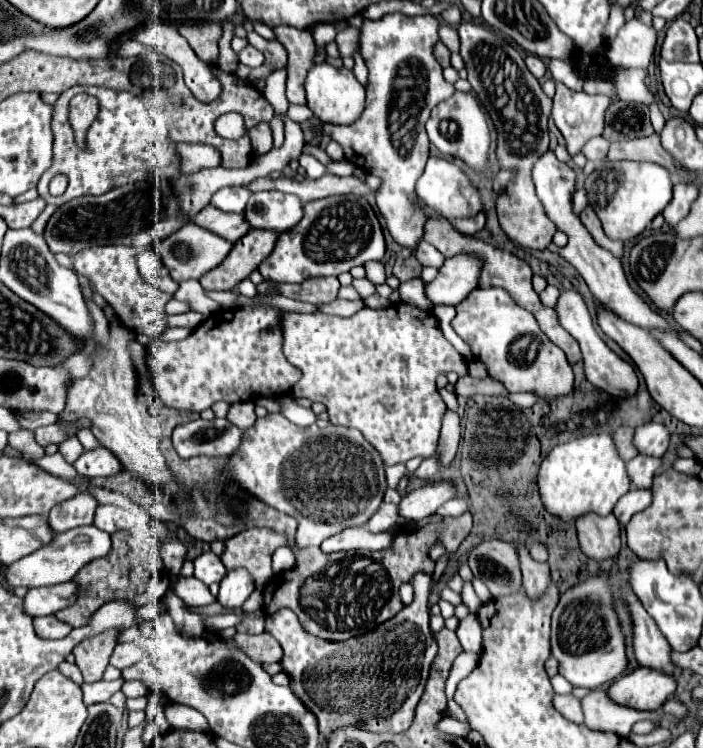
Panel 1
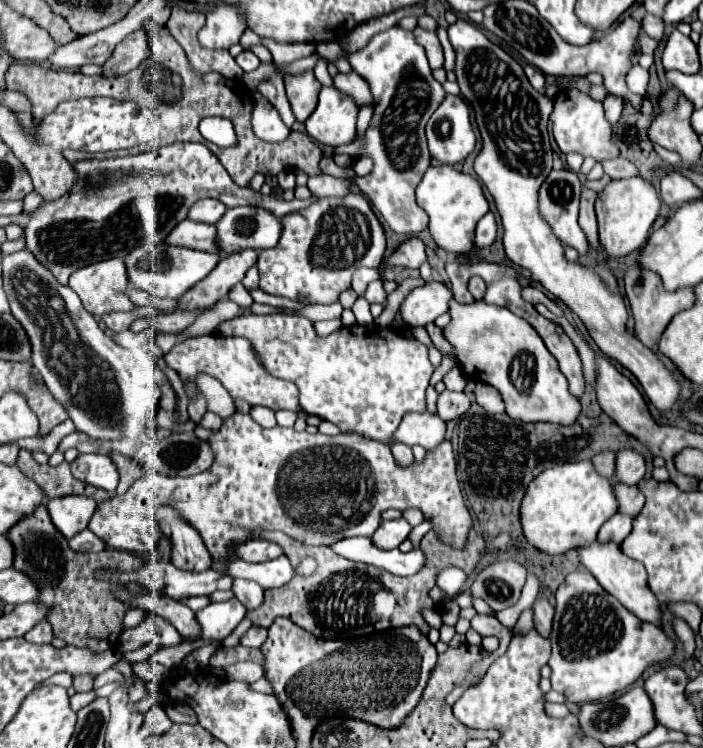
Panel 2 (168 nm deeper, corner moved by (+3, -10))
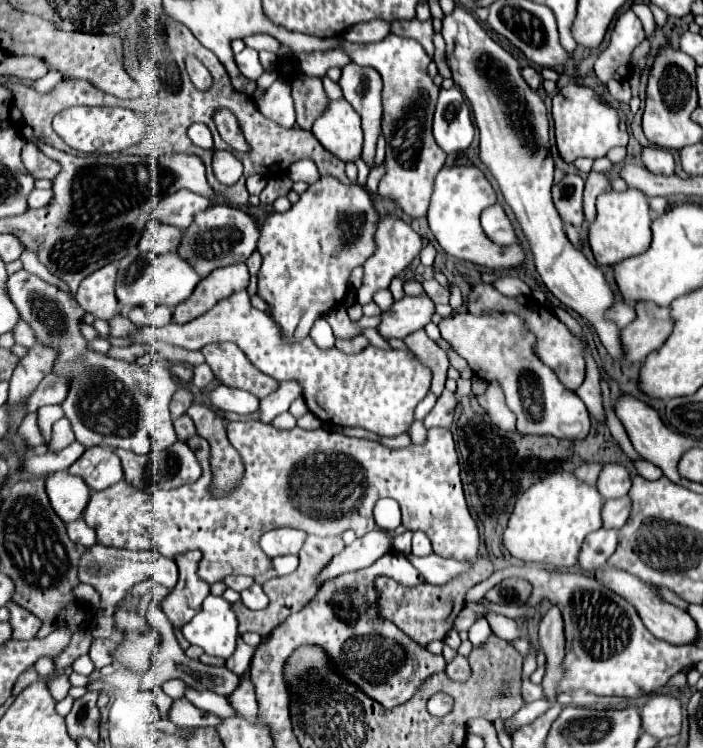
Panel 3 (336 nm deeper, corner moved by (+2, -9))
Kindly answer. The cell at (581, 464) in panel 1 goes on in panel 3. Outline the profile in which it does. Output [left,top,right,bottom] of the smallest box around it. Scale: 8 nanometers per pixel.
[503,472,603,568]

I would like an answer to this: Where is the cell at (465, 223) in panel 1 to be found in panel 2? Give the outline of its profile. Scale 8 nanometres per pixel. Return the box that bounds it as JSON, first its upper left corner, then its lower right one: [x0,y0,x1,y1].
[476,213,496,247]

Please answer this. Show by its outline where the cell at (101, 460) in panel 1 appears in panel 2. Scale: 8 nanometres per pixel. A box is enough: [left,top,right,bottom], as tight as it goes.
[70,455,118,493]

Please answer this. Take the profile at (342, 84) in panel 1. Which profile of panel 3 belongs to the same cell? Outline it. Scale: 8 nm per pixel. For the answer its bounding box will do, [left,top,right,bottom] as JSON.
[313,102,363,162]

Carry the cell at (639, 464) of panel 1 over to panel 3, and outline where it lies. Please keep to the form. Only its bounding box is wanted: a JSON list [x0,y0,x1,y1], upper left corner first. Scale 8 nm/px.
[601,496,631,530]

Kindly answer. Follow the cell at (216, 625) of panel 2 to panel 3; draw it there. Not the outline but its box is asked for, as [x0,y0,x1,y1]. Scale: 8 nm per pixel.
[183,596,237,660]

